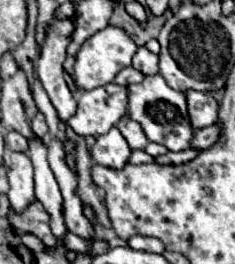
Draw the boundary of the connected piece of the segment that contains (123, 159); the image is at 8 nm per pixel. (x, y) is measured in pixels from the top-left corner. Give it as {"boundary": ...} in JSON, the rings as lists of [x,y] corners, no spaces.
{"boundary":[[[113,127],[109,133],[97,137],[95,145],[91,147],[93,161],[99,165],[105,165],[105,167],[113,167],[113,169],[121,169],[127,163],[129,155],[131,155],[131,149],[117,127]]]}

